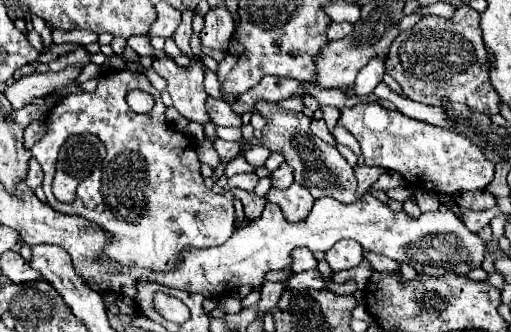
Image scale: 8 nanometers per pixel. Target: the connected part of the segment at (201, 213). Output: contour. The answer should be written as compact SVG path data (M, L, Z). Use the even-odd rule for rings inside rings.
M121 70L108 72L100 76L96 92L76 92L66 96L58 106L54 106L48 114L48 134L32 146L32 156L40 162L44 170L44 194L48 198L48 204L62 214L72 214L72 216L82 216L90 222L94 222L98 228L102 228L106 234L114 238L114 242L104 248L100 254L100 262L104 260L114 260L122 264L124 268L140 266L156 272L170 272L170 268L176 268L180 262L180 252L184 248L212 248L224 244L232 232L234 232L234 204L226 196L214 194L210 188L206 188L202 176L200 176L200 160L196 154L196 144L192 138L186 138L182 132L176 132L164 118L166 106L160 100L160 92L152 88L148 78L143 73ZM140 88L154 98L154 108L148 114L138 114L134 112L124 96ZM90 132L96 134L106 150L108 156L102 162L102 170L94 170L90 178L96 178L98 184L80 184L76 190L76 200L72 204L56 202L52 194L52 180L56 172L56 158L58 158L58 148L60 142L66 140L72 134L82 134Z

